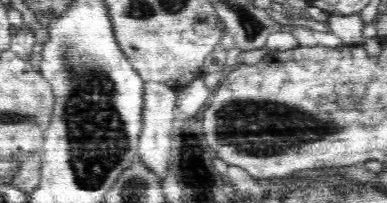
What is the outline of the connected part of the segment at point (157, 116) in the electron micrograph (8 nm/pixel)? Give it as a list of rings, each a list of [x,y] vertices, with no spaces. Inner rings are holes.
[[[145,82],[143,100],[143,128],[136,156],[161,181],[164,181],[167,178],[167,174],[169,174],[171,128],[173,128],[173,120],[181,112],[175,106],[175,90],[161,82]]]

